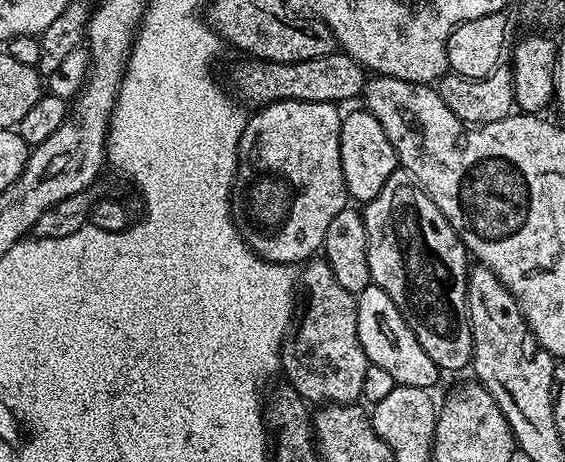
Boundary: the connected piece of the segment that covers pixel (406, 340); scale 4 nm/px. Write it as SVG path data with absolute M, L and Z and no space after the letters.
M369 285L369 287L356 295L357 315L359 316L359 344L363 344L363 352L367 352L370 366L385 369L395 380L398 386L423 388L429 390L437 382L439 371L435 360L423 352L423 344L411 332L407 320L402 316L401 310L395 308L395 300L383 292L383 288Z

